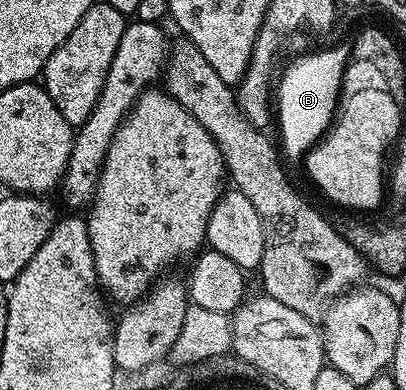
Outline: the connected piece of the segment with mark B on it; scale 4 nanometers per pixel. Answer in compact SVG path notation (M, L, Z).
M346 42L323 49L308 51L292 59L278 79L275 116L281 132L281 150L286 159L288 157L300 161L334 121L339 93L342 90L343 74L352 57L352 45Z

